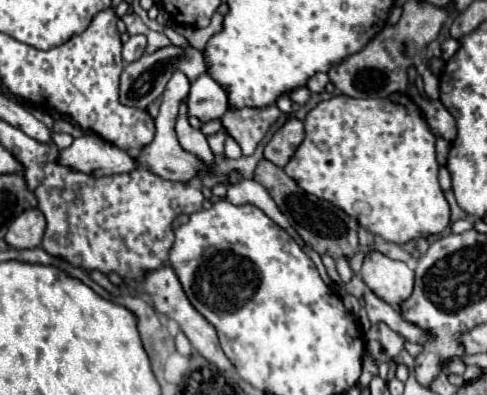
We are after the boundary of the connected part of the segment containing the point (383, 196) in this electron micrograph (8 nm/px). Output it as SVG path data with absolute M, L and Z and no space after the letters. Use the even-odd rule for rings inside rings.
M407 94L389 98L349 98L335 96L317 104L305 118L305 140L285 166L285 172L309 194L325 198L353 216L363 228L387 242L405 244L413 238L445 230L450 224L450 206L439 188L435 160L435 134L429 130L419 106Z

